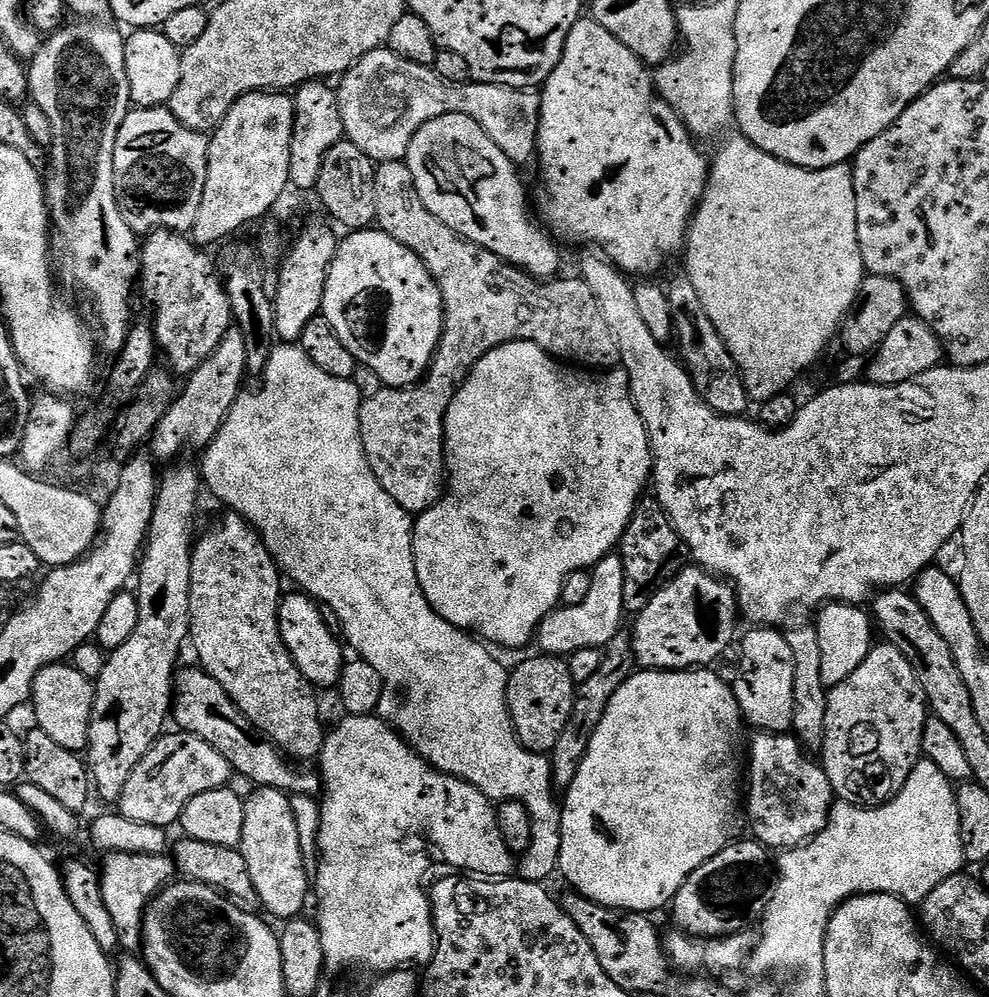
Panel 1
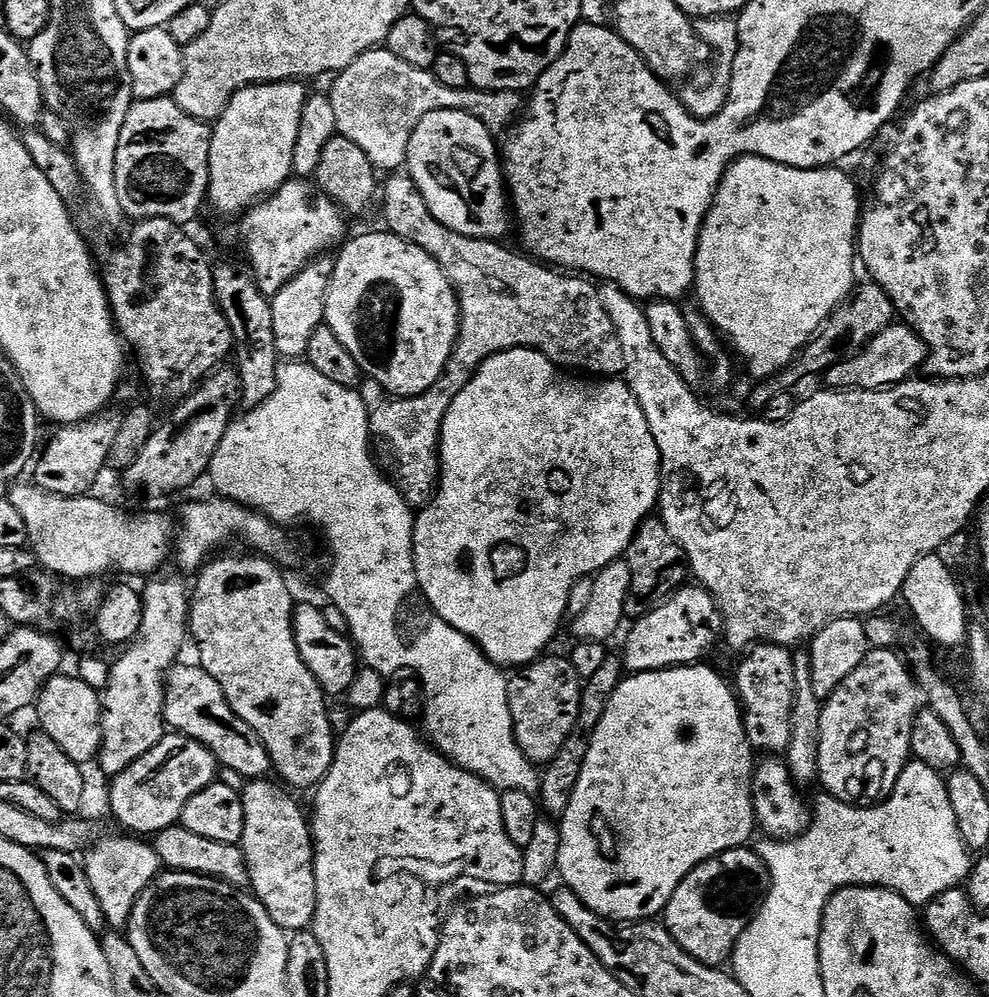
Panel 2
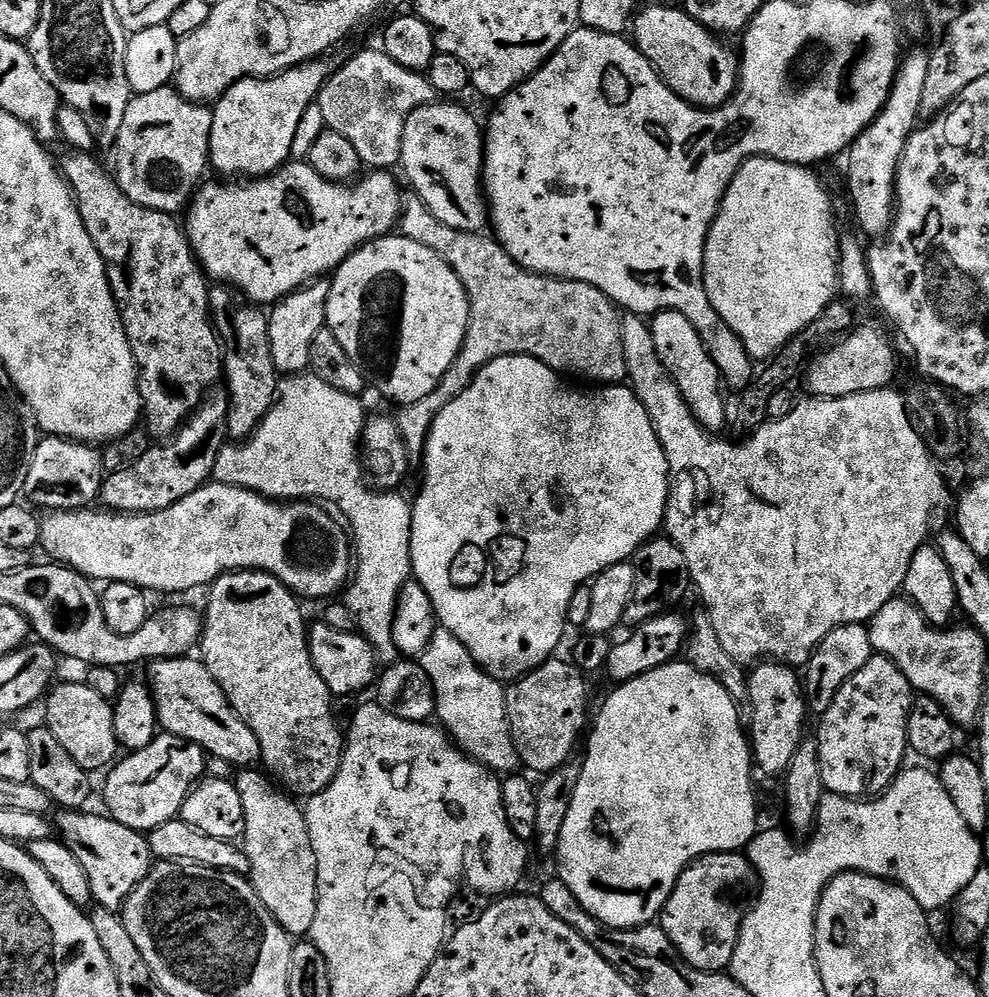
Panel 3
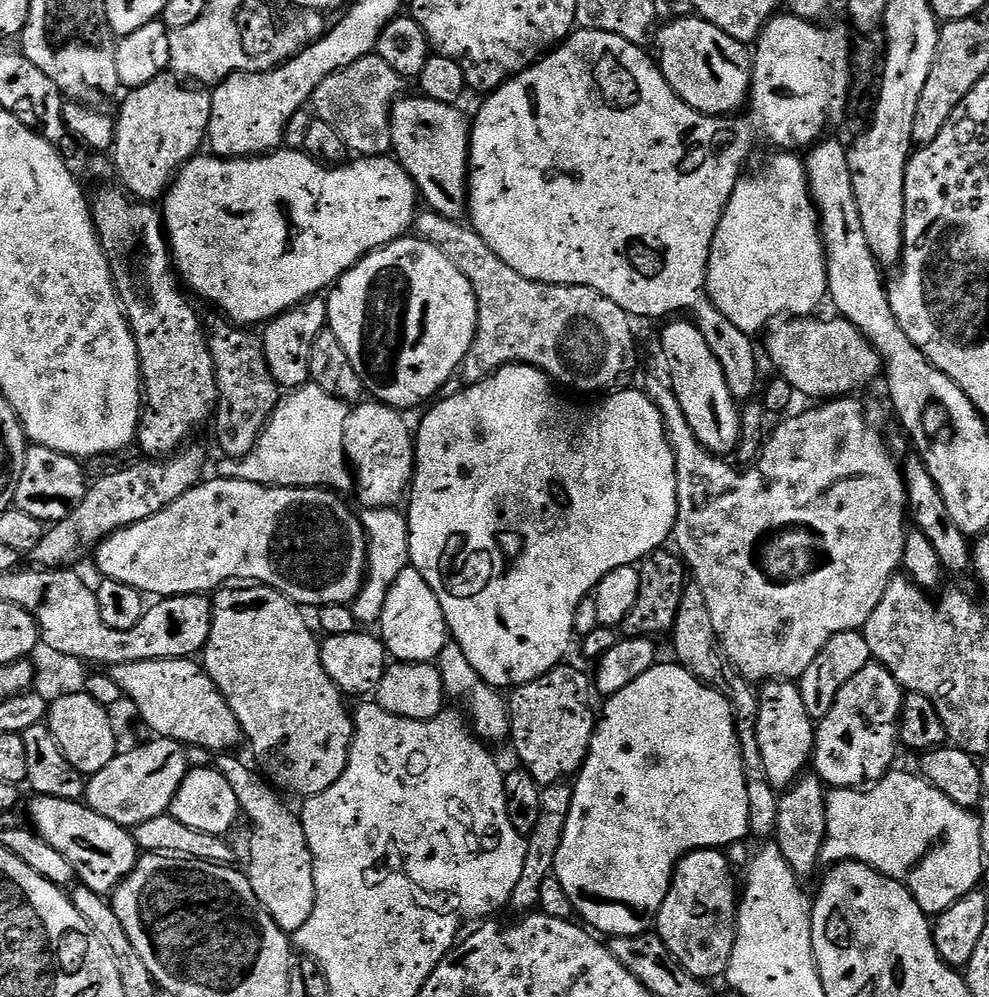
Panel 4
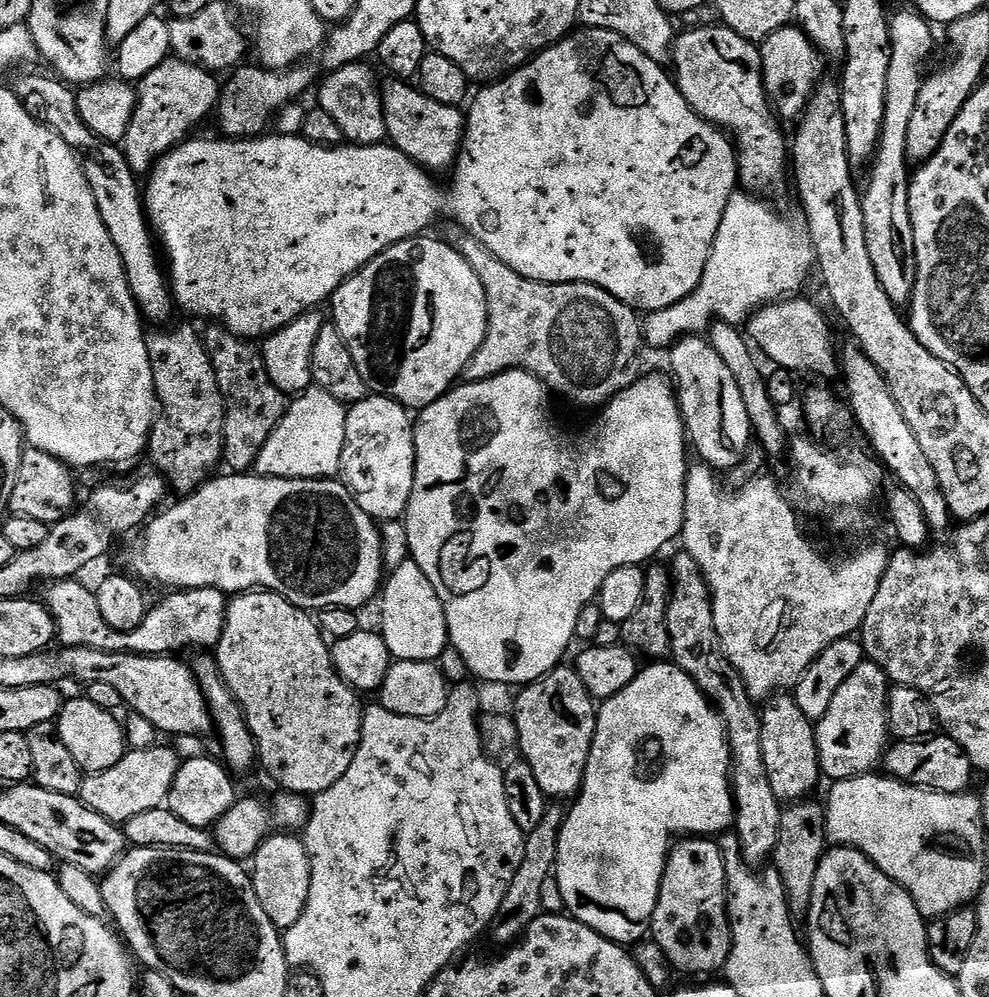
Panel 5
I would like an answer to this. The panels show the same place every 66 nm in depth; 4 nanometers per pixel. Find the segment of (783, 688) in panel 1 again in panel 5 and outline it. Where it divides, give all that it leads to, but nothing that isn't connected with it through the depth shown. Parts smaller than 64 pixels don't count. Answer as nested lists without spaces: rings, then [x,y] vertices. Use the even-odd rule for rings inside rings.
[[[776,694],[763,705],[762,758],[766,762],[766,774],[774,794],[781,802],[799,802],[811,797],[822,781],[820,755],[816,745],[816,729],[813,721],[802,714],[795,695]]]

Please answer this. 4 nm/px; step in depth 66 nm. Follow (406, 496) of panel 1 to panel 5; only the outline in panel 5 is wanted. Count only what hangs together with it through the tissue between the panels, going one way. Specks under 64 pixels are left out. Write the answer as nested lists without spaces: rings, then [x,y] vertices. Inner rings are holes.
[[[459,226],[449,227],[446,233],[446,239],[452,247],[456,248],[464,255],[466,262],[470,262],[470,266],[474,266],[474,272],[478,274],[488,298],[488,330],[486,338],[482,342],[482,346],[474,354],[474,358],[470,358],[470,362],[466,366],[464,376],[469,381],[473,380],[489,380],[503,372],[528,372],[532,376],[537,376],[545,386],[545,388],[556,392],[560,396],[565,396],[572,404],[581,404],[584,408],[599,409],[601,406],[613,400],[622,390],[626,390],[631,384],[636,383],[640,372],[640,344],[642,348],[642,320],[636,309],[626,306],[618,298],[614,298],[614,294],[610,294],[606,290],[602,290],[593,284],[543,284],[542,282],[534,282],[522,278],[522,274],[518,274],[514,270],[510,270],[510,266],[506,266],[506,262],[502,262],[486,247],[482,242],[478,242],[472,236],[469,236],[463,228]]]

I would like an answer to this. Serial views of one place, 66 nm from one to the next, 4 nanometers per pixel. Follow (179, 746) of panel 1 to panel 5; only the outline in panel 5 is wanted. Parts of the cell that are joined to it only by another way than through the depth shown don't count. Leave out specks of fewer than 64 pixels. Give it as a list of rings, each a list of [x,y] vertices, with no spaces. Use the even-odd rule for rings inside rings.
[[[136,748],[125,751],[122,759],[110,770],[85,775],[79,798],[84,805],[112,824],[123,826],[130,818],[146,810],[165,807],[174,774],[178,774],[182,760],[172,748]]]

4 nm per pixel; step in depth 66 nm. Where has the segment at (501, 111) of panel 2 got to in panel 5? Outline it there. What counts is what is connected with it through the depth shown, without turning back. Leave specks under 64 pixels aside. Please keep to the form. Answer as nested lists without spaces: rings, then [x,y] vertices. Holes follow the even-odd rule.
[[[361,62],[342,66],[338,70],[327,73],[323,77],[320,88],[318,107],[326,110],[330,118],[335,118],[342,129],[345,141],[353,144],[383,144],[388,131],[384,121],[384,107],[382,106],[382,84],[376,81],[376,72],[371,63]]]

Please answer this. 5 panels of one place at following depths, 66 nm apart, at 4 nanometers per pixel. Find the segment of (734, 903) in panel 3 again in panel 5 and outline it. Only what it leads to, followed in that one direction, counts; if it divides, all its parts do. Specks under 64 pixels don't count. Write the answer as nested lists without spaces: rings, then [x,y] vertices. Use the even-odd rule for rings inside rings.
[[[702,836],[675,841],[664,867],[650,936],[677,973],[716,972],[727,965],[732,953],[728,898],[728,878],[719,843]]]

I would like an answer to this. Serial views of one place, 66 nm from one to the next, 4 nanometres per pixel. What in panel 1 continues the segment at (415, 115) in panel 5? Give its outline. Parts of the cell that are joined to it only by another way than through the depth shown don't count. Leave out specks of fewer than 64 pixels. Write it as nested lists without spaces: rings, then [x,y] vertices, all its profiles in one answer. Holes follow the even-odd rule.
[[[442,114],[442,118],[426,122],[426,126],[422,126],[422,130],[418,130],[410,142],[406,163],[410,174],[414,174],[416,193],[418,198],[422,198],[426,210],[450,226],[450,230],[458,233],[463,240],[490,250],[505,264],[521,268],[537,280],[547,281],[559,273],[556,272],[560,268],[557,241],[534,219],[530,211],[530,196],[528,200],[524,184],[516,173],[519,172],[517,165],[512,164],[510,158],[498,150],[498,146],[494,146],[486,130],[482,130],[474,118],[466,118],[466,114]]]

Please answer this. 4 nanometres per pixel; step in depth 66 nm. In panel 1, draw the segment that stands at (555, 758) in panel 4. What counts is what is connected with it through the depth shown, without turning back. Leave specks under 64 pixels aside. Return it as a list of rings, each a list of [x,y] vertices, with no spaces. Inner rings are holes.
[[[535,655],[507,673],[506,707],[512,719],[512,729],[523,748],[548,754],[570,720],[577,684],[570,678],[568,665],[561,657]]]

